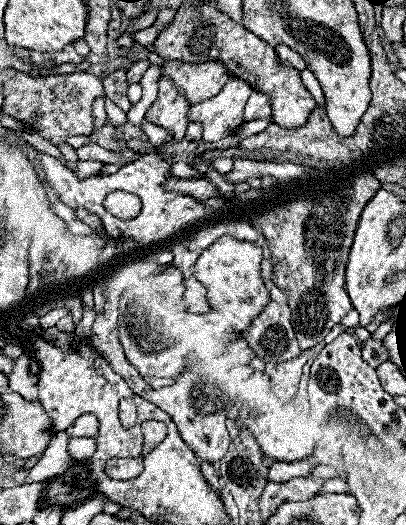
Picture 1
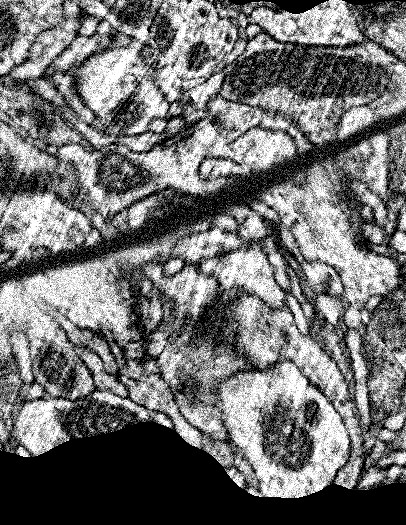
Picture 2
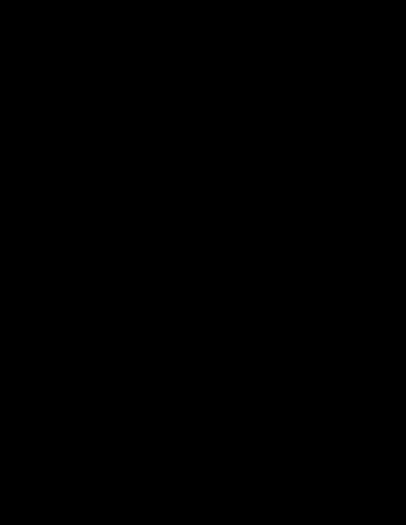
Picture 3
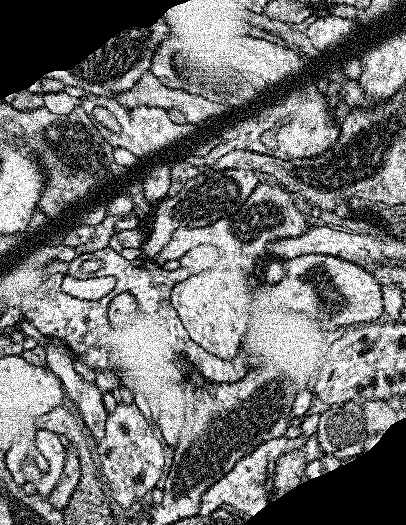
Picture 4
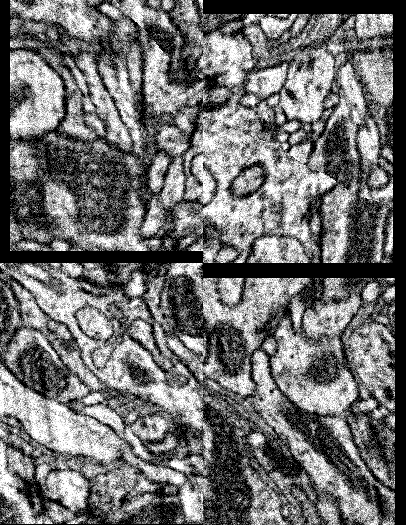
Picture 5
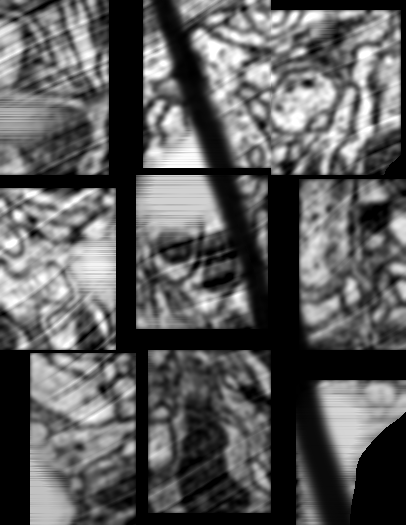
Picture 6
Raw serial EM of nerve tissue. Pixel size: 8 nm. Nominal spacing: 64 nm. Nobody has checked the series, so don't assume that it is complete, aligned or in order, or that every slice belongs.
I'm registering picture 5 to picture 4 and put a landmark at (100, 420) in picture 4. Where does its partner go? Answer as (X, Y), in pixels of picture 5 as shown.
(276, 84)

